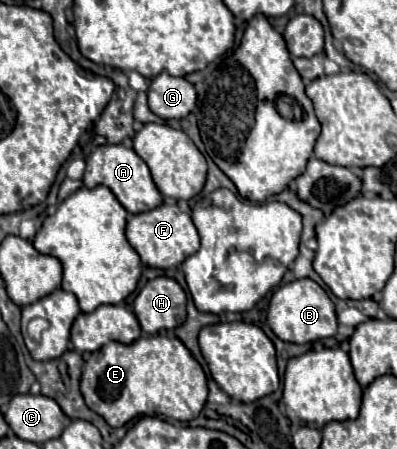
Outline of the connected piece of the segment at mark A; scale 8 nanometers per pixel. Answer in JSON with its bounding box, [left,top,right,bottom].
[84,145,162,213]

